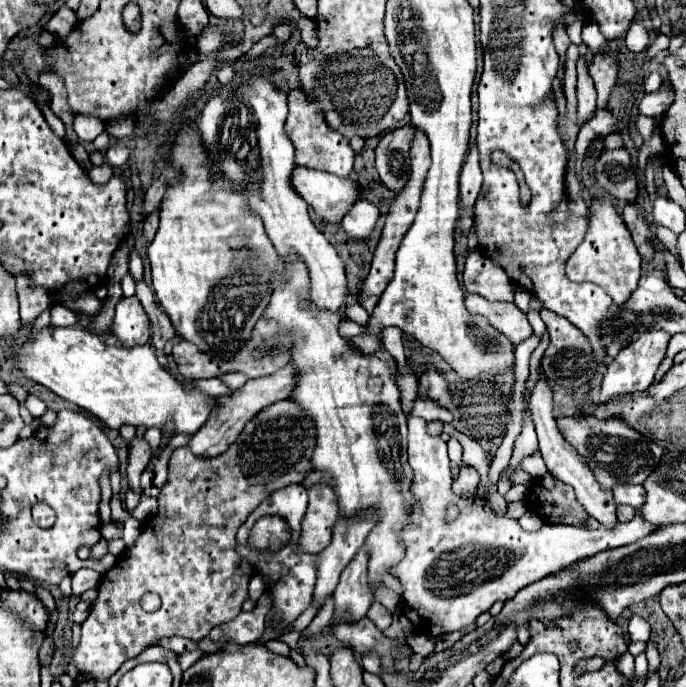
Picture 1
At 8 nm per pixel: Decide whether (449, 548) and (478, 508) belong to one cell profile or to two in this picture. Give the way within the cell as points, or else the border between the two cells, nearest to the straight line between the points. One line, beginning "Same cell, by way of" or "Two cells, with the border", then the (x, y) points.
Same cell, by way of (456, 537)

